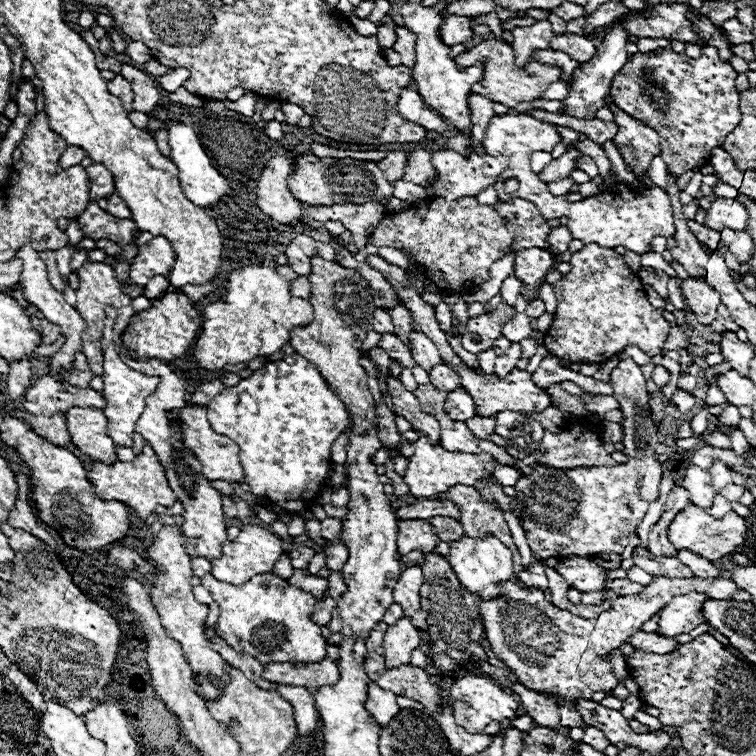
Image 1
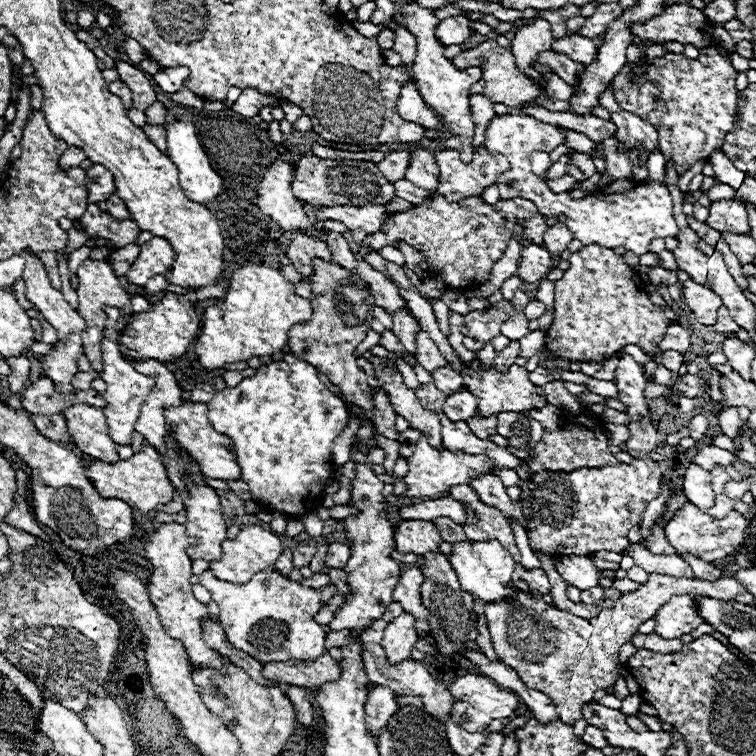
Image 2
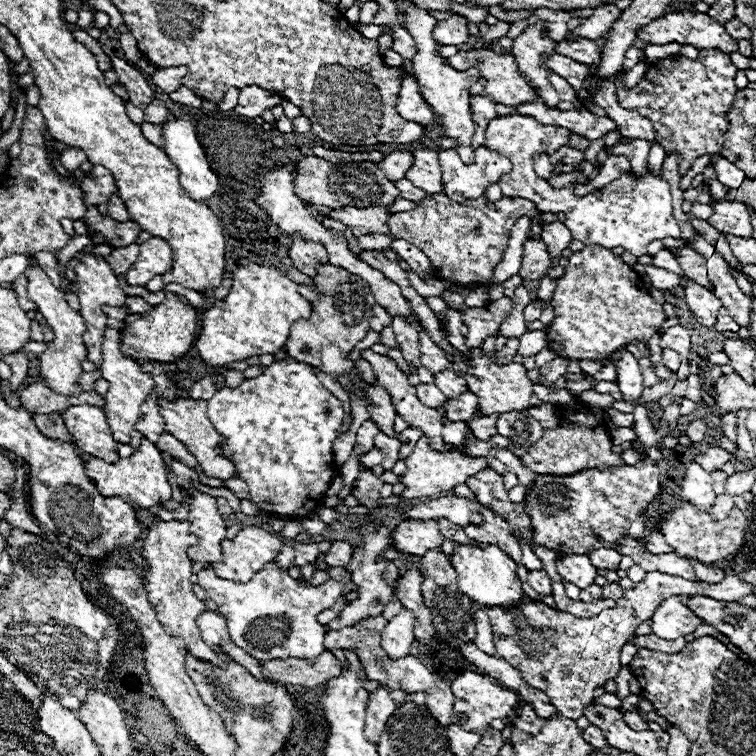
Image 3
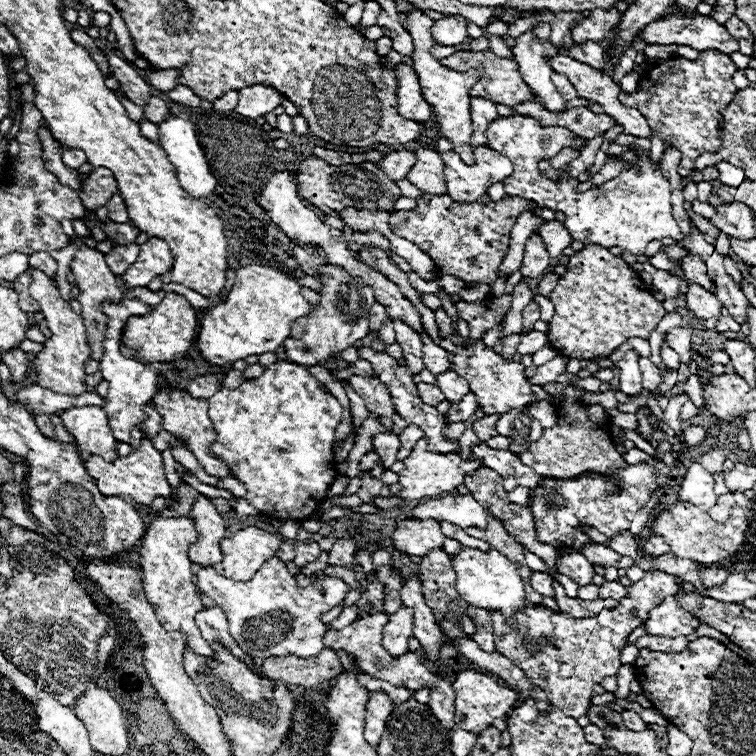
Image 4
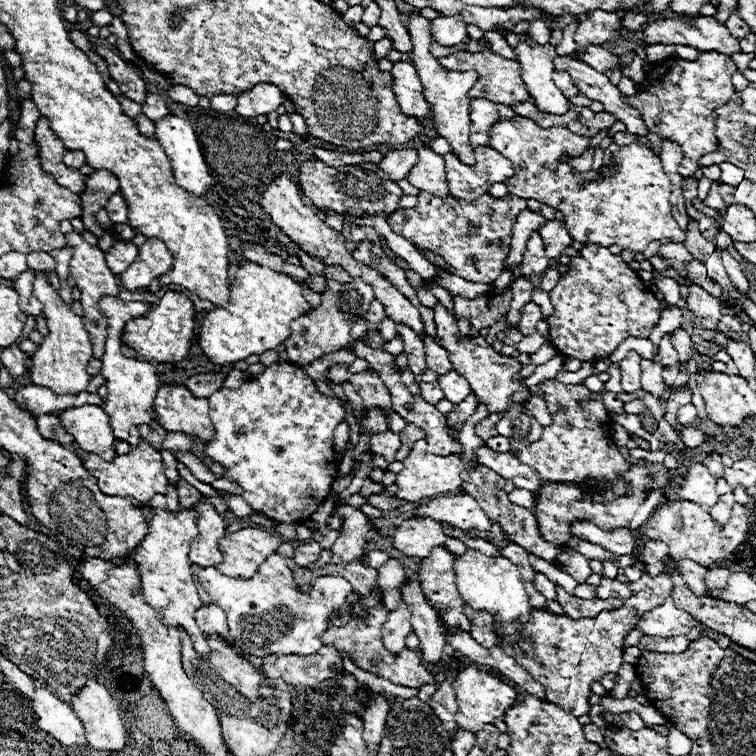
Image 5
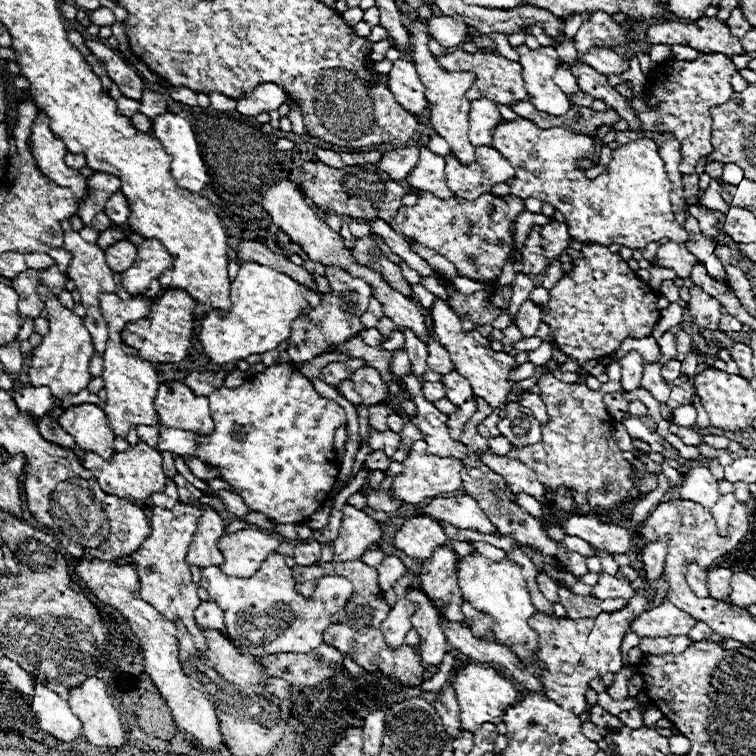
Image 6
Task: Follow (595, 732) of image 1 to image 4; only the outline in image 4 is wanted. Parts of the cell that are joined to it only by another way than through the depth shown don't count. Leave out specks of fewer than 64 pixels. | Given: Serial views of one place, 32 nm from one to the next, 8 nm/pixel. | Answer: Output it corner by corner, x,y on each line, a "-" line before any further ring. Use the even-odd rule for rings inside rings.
594,724
584,726
584,736
586,736
588,742
592,742
592,744
596,744
596,746
602,746
602,744
604,744
604,736
602,736
602,732
600,732

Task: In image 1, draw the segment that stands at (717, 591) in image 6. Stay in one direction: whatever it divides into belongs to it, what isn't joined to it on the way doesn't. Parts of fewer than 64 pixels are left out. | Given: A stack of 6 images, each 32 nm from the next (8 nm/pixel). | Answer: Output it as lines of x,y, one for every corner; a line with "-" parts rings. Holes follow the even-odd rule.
678,552
676,556
680,560
684,560
684,564
688,564
688,568
692,568
694,576
700,576
700,578
718,578
720,576
720,570
716,570
712,562
700,558
692,552

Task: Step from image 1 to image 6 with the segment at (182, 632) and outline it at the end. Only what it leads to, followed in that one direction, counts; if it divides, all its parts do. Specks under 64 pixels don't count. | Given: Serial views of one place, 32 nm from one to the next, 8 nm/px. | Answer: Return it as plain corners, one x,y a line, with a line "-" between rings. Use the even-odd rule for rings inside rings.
202,496
196,502
188,502
188,504
176,502
176,506
172,510
154,506
154,514
150,518
152,534
142,544
142,548
134,554
134,562
138,564
136,570
140,576
140,594
154,608
160,608
160,612
164,612
164,616
168,616
168,620
176,622
180,618
184,622
186,630
192,634
192,640
198,650
204,650
204,646
206,646
206,640
194,622
194,610
196,610
196,604
200,604
200,598
196,594
196,584
192,582
192,576
188,570
190,566
186,564
184,556
186,556
186,548
192,542
192,536
196,532
196,520
202,514
204,504
213,507
217,512
225,510
222,501
218,500
216,496

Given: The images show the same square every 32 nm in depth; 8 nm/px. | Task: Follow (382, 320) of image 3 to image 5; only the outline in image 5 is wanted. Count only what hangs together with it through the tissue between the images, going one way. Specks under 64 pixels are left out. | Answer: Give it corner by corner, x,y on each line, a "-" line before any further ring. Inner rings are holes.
372,300
368,312
364,314
364,320
366,320
368,328
370,328
370,330
378,330
378,324
380,324
382,318
386,318
386,314
384,314
384,306
382,306
378,300

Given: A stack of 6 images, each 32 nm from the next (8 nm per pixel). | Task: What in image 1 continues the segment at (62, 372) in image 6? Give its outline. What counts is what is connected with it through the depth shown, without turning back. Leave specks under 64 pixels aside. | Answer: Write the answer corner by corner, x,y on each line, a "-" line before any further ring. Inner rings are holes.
28,244
24,248
18,250
18,254
22,260
24,260
24,270
22,270
22,276
20,276
20,284
24,284
24,298
28,302
32,302
42,314
46,320
50,320
52,324
56,324
60,328
60,334
66,338
66,342
62,344
62,348
58,352
54,352
52,356
48,356
48,366
50,366
50,374
56,376
58,380
64,380
64,376
60,374
60,370
74,370
72,362
74,362
74,354
76,352
82,352
82,340
80,340
80,334
84,332
86,328
86,322
82,320
82,316
78,314
78,310
74,310
58,290
52,288
52,284
48,282
48,276
46,276
46,266
44,262
38,258
38,252

